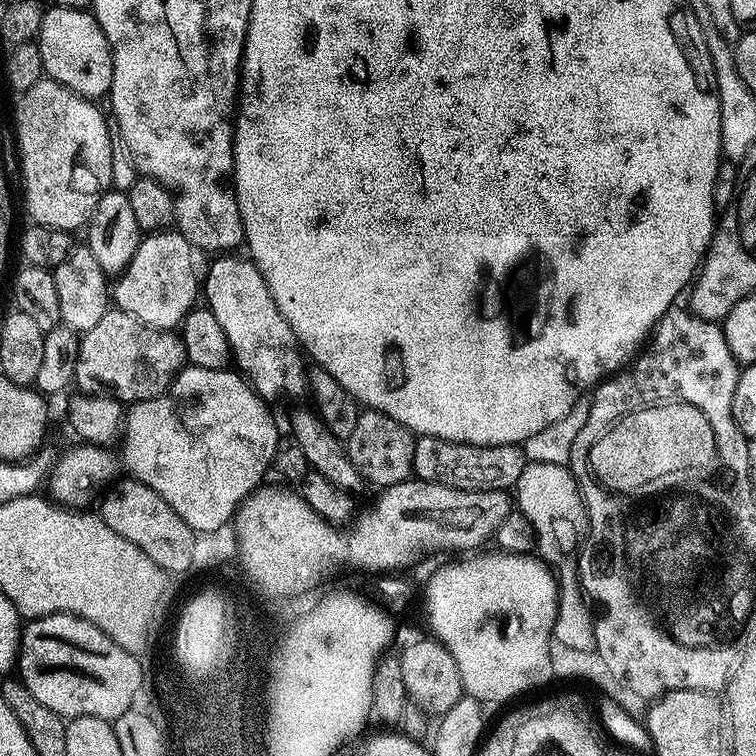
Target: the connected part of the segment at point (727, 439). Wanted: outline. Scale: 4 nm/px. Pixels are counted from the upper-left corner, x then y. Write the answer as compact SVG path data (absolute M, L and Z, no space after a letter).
M673 306L668 309L668 313L657 322L651 333L650 343L631 363L596 385L591 393L592 405L590 414L586 417L586 426L582 426L578 438L574 438L574 449L577 453L586 454L595 444L601 443L611 433L612 428L627 412L636 412L640 408L657 402L679 402L698 406L698 410L702 410L702 414L706 414L706 422L710 422L710 430L714 434L716 443L715 459L719 463L725 464L733 477L747 477L750 440L749 437L742 434L742 430L738 430L738 422L734 422L732 413L734 386L738 375L736 359L730 354L730 348L726 346L724 329L719 323L703 320L692 315L687 307L680 307Z

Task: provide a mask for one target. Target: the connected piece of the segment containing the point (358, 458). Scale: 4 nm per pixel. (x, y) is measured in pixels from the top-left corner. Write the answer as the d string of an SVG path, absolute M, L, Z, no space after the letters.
M364 410L357 415L354 430L346 437L346 460L356 467L356 472L364 480L377 484L383 490L401 484L413 475L414 446L417 437L403 428L398 421L381 412Z

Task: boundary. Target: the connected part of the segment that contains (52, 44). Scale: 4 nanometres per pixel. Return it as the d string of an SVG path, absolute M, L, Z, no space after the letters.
M50 7L40 23L38 37L44 76L85 98L107 97L112 86L112 47L91 11Z

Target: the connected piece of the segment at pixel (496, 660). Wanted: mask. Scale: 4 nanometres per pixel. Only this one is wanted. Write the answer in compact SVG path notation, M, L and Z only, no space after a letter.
M481 551L467 558L456 558L453 564L441 563L438 574L434 574L432 580L434 590L430 598L432 628L440 631L446 651L452 655L463 695L482 703L502 698L503 692L511 694L514 690L518 691L523 683L518 672L544 663L550 652L548 640L550 644L556 611L560 608L557 577L543 559L532 554L519 556L514 552L495 551Z

